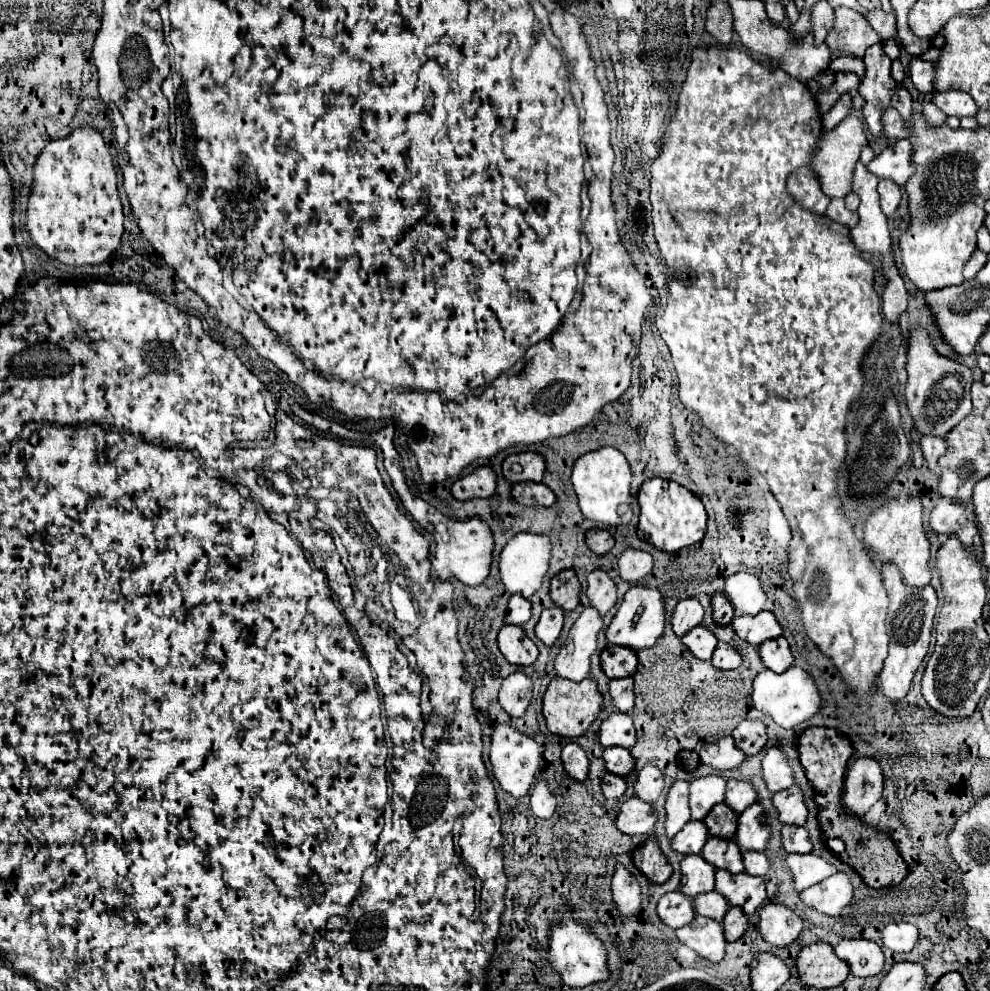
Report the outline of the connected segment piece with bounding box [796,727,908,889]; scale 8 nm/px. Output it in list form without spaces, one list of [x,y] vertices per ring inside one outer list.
[[[808,727],[798,735],[796,749],[800,755],[800,763],[804,767],[804,775],[814,789],[814,801],[818,805],[816,817],[818,817],[818,827],[822,835],[842,839],[846,845],[846,849],[838,853],[836,857],[842,863],[850,865],[864,879],[868,887],[882,889],[882,887],[898,885],[908,875],[908,867],[904,859],[900,857],[900,853],[896,851],[890,835],[864,825],[860,819],[854,819],[852,815],[848,815],[844,807],[840,805],[842,791],[844,791],[844,773],[848,769],[848,759],[852,755],[850,741],[834,729]]]

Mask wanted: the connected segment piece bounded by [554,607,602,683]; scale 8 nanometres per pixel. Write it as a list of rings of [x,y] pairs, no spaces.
[[[586,607],[572,625],[566,643],[554,661],[556,677],[580,683],[590,671],[590,655],[596,651],[596,639],[602,629],[602,617],[594,607]]]

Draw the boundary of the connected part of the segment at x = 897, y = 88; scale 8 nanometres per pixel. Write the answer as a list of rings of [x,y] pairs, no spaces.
[[[876,43],[872,47],[868,47],[868,51],[864,53],[864,77],[860,79],[860,87],[858,87],[858,93],[866,99],[866,105],[862,107],[862,113],[864,113],[864,123],[868,127],[868,131],[872,135],[878,135],[880,129],[882,129],[882,123],[880,123],[880,117],[882,117],[882,111],[892,105],[896,107],[900,113],[902,113],[902,119],[910,119],[912,115],[912,97],[910,93],[904,89],[904,85],[900,85],[892,75],[890,75],[890,59],[886,57],[886,53],[882,51],[882,43]]]

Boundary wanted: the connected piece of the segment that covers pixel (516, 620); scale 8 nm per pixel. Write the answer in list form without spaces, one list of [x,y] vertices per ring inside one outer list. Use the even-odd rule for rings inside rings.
[[[512,595],[508,601],[508,611],[504,615],[506,625],[524,625],[530,619],[530,601],[522,595]]]

